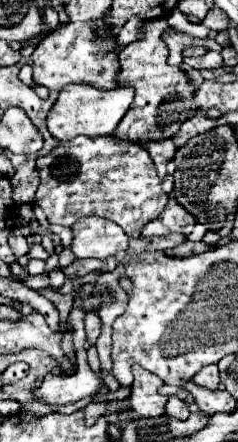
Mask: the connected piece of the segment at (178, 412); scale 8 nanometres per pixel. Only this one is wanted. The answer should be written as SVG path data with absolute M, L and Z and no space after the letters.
M169 397L167 405L165 405L165 417L175 417L175 419L187 419L189 417L189 409L187 405L177 399L177 397Z

